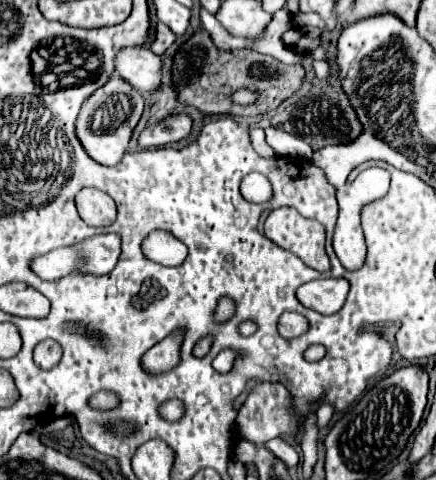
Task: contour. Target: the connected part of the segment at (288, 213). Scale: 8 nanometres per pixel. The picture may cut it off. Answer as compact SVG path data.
M283 206L271 210L265 220L265 236L281 248L297 254L313 270L329 270L323 226L301 216L295 208Z

